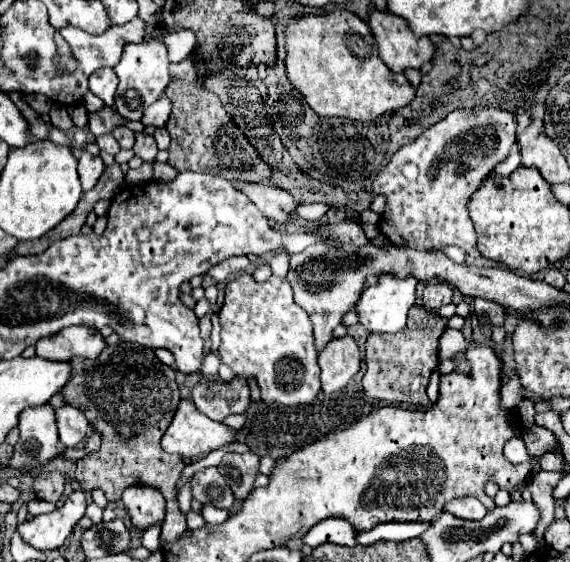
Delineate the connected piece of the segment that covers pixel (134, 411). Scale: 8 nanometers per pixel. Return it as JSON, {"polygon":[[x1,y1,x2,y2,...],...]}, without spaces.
{"polygon":[[119,342,117,346,107,346,95,360,71,358,69,364,71,364,71,376,69,376,67,384,61,388,61,396,65,398,65,402,69,402,69,404,77,406,81,412,85,412,87,420,101,432,101,438,103,438,101,450,95,452,95,456,85,456,77,462,77,472,75,472,77,482,81,484,83,490,101,488,109,502,121,500,123,490,129,486,157,488,167,500,167,514,165,514,165,522,163,522,159,540,163,546,175,544,181,538,181,534,187,530,185,516,179,512,175,492,173,492,175,482,181,476,185,462,181,456,169,454,161,448,161,438,163,438,165,430,169,428,173,414,177,410,177,404,181,400,179,386,175,382,175,370,165,366,151,348,145,348,135,342]]}

